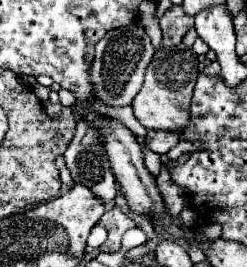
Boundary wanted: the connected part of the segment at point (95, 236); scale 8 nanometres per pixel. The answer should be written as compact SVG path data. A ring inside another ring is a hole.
M95 225L89 233L89 239L87 239L87 251L97 249L105 239L107 239L107 231L101 225Z

